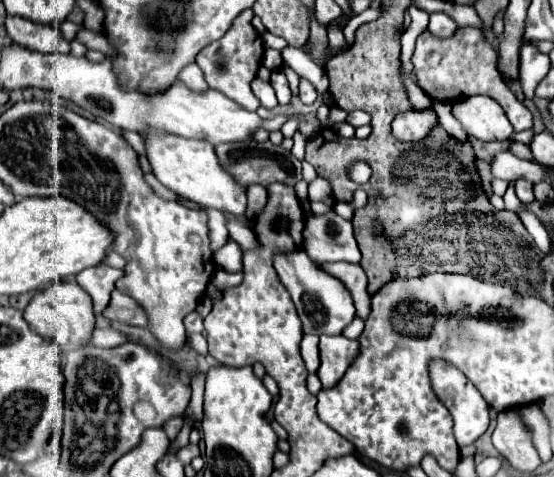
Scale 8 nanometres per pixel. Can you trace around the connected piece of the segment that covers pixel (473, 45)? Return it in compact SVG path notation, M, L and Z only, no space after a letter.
M463 27L449 39L439 39L431 35L428 30L423 31L422 34L426 38L421 41L422 35L420 35L416 40L413 65L421 89L431 99L453 103L457 99L465 99L471 95L489 95L503 107L515 131L525 131L533 127L531 111L517 101L517 97L507 87L507 83L501 79L497 71L497 51L485 39L481 29Z

